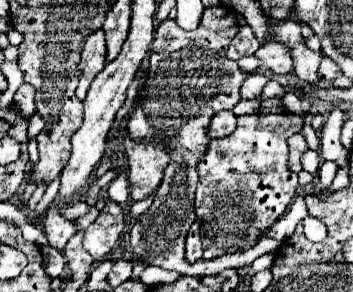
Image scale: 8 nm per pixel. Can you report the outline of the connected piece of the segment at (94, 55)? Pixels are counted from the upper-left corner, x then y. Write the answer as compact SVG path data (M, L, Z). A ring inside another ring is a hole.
M97 30L85 40L85 46L83 46L83 52L81 52L81 62L79 62L81 80L79 80L79 86L77 86L77 96L81 100L85 100L87 88L91 86L91 80L105 68L105 56L107 56L105 36L103 36L101 30Z

